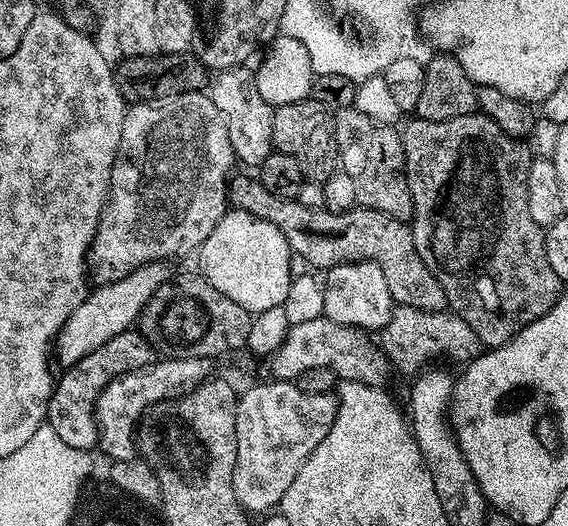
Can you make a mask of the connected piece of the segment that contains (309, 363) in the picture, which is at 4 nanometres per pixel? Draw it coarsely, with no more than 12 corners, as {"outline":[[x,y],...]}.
{"outline":[[324,317],[290,327],[268,360],[277,381],[307,369],[388,384],[366,332]]}

